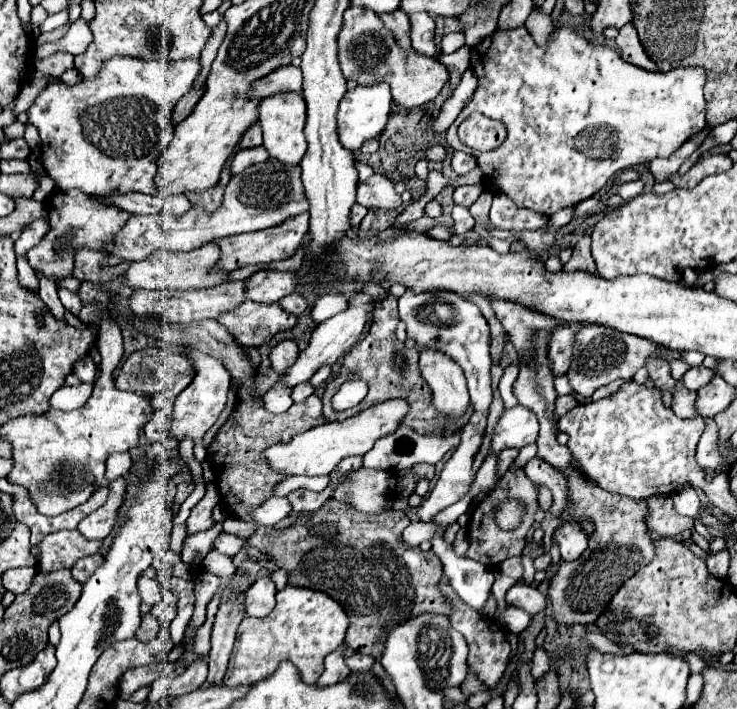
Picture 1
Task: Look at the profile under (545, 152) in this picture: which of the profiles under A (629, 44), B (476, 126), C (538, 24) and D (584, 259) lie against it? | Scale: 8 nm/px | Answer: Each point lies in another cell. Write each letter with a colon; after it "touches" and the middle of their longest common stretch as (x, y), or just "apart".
A: touches (632, 62)
B: touches (489, 118)
C: touches (533, 39)
D: apart

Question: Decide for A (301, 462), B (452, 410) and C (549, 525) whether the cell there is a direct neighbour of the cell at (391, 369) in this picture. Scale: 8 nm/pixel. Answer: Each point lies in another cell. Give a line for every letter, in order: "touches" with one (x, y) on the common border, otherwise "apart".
A: touches (376, 404)
B: touches (430, 392)
C: apart

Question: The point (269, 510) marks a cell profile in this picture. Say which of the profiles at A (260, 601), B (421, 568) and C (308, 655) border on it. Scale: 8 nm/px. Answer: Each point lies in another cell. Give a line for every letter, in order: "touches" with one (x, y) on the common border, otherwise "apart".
A: apart
B: touches (264, 524)
C: apart

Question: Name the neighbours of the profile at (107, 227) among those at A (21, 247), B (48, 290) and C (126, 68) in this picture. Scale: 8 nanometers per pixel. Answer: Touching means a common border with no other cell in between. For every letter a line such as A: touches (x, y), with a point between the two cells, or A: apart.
A: touches (42, 238)
B: touches (48, 279)
C: touches (76, 188)

